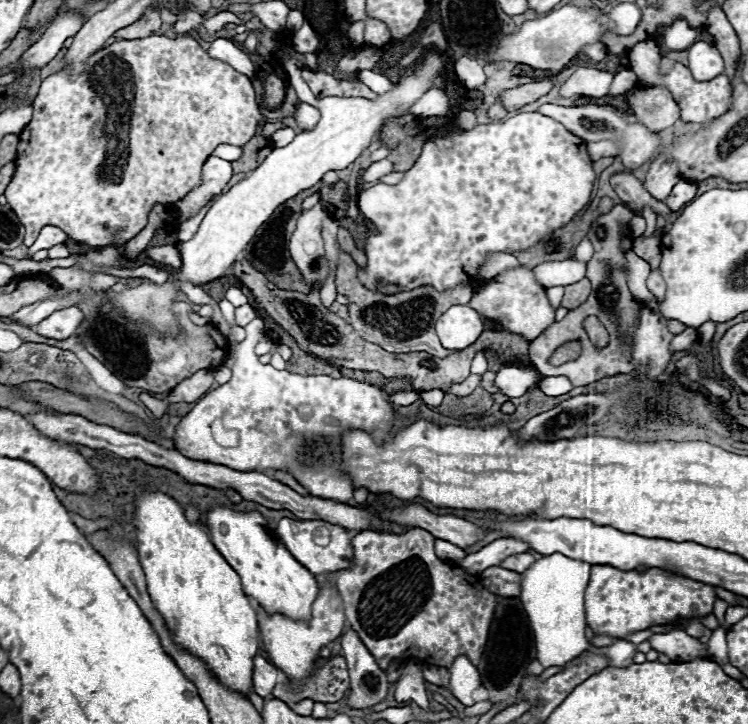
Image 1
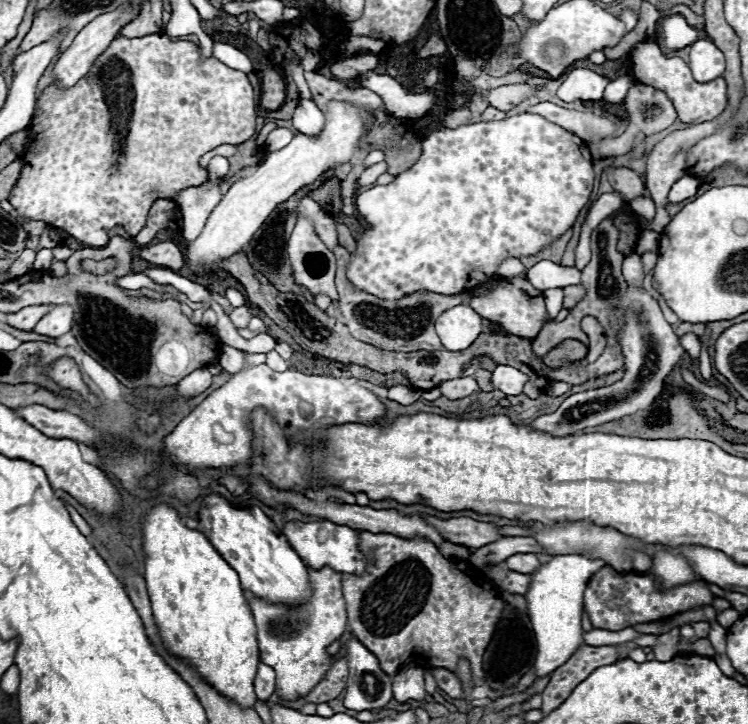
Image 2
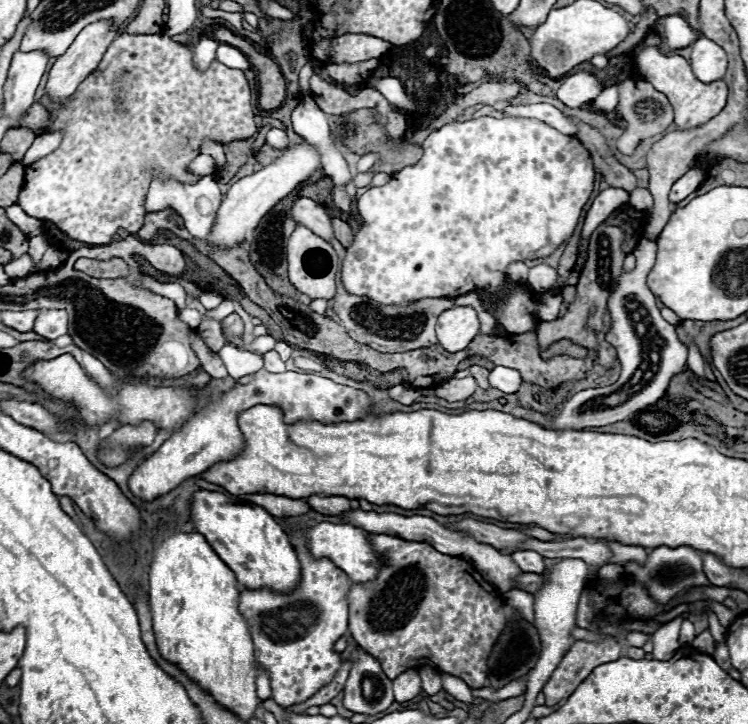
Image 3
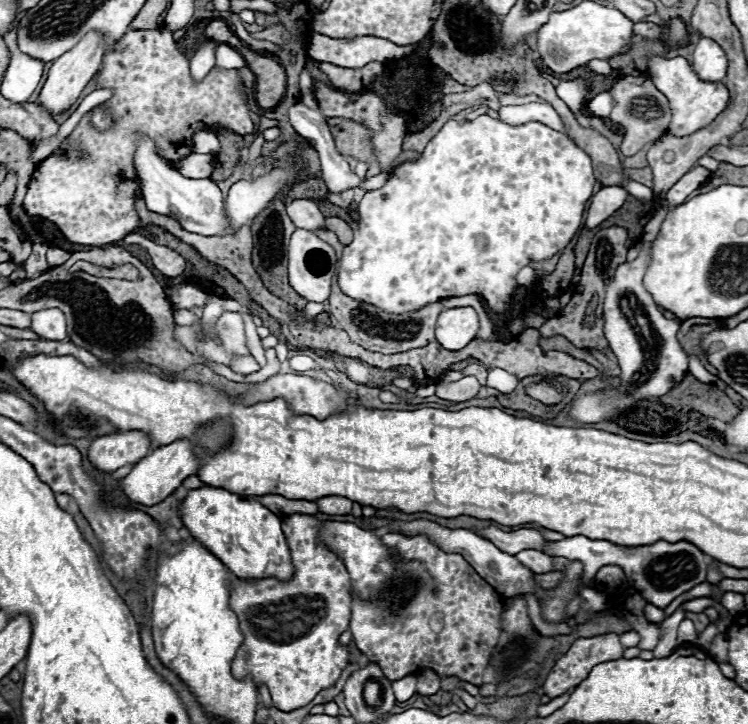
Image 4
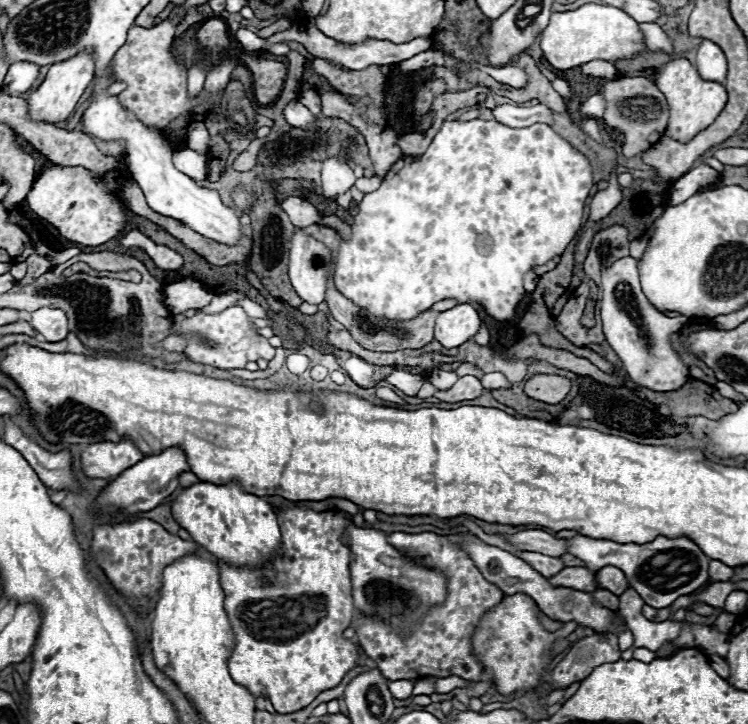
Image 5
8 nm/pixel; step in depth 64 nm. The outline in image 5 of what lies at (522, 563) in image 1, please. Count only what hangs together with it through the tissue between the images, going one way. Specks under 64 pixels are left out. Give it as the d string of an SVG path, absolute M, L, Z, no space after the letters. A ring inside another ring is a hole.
M522 552L520 558L530 564L538 574L542 576L554 576L558 574L564 566L562 566L562 560L560 558L552 558L552 556L544 556L544 554L538 554L538 552Z

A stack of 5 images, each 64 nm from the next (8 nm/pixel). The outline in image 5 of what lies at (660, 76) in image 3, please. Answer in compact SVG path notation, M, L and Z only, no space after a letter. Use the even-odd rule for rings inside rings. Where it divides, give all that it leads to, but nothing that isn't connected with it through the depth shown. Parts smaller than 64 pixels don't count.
M676 58L660 66L658 76L656 76L656 86L662 90L670 106L670 122L666 128L666 136L680 142L688 142L690 138L694 138L694 134L710 126L718 118L718 114L724 110L726 100L728 100L726 88L718 82L702 80L696 68L686 58Z

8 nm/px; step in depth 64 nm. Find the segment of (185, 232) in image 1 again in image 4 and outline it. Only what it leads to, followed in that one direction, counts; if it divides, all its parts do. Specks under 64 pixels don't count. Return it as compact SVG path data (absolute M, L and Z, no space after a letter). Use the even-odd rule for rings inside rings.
M140 140L136 150L136 170L142 180L142 196L146 208L156 214L166 214L176 218L188 232L202 236L222 236L228 234L228 220L224 214L222 192L214 180L192 180L182 176L172 166L164 164L164 160L156 154L154 144L150 140Z

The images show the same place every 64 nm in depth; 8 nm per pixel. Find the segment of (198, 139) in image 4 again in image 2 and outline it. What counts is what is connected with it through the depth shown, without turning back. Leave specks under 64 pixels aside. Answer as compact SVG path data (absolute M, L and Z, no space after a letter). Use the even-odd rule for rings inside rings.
M214 156L206 168L210 182L214 182L216 186L220 186L228 174L228 160L222 156Z

